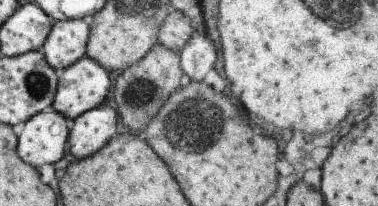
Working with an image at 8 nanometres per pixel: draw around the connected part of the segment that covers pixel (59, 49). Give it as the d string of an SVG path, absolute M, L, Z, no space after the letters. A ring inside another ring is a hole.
M58 20L38 50L50 67L63 71L86 57L89 25L80 20Z

